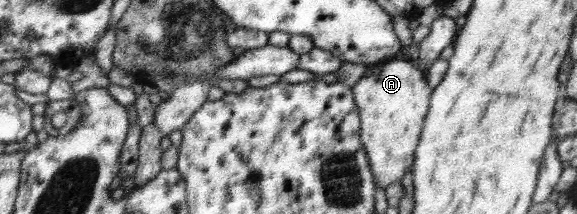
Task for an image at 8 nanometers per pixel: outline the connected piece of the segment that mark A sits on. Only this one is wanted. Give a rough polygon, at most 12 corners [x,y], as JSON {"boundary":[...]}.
{"boundary":[[417,65],[367,67],[352,88],[384,190],[411,170],[430,109]]}

